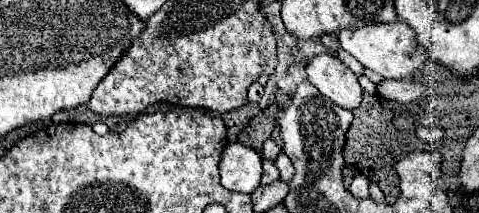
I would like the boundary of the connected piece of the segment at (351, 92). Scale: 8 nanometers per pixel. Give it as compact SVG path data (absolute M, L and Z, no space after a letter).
M323 53L309 61L308 80L333 103L355 109L361 105L363 91L357 83L357 75L345 67L335 55Z

